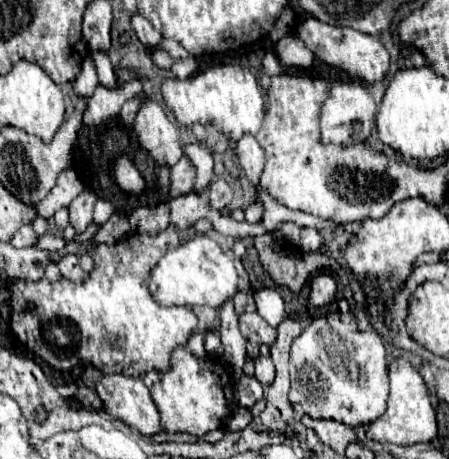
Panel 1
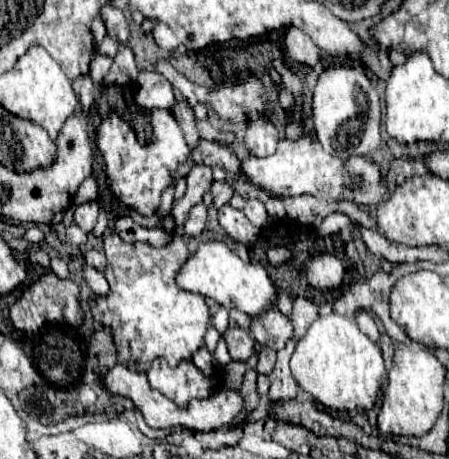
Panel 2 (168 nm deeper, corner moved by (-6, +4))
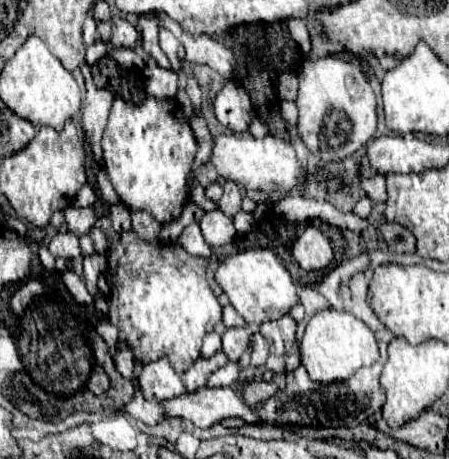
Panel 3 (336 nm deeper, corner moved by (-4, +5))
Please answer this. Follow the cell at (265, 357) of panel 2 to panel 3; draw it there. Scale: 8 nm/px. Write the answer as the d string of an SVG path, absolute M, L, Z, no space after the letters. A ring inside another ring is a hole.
M256 331L252 335L252 359L250 359L250 365L252 367L262 367L266 363L270 355L270 347L268 347L268 341Z

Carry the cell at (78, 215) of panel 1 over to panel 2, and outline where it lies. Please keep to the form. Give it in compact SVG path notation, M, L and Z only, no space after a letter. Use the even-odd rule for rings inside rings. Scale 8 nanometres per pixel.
M92 200L92 202L86 202L86 204L80 204L74 212L74 222L84 230L84 232L92 232L96 220L98 220L98 202Z

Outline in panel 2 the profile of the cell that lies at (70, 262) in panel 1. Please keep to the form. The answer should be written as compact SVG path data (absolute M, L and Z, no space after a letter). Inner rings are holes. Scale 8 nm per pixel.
M82 266L82 276L84 276L84 282L90 286L90 290L98 296L104 296L108 292L108 282L104 278L102 272L98 272L96 268L90 268L90 266Z

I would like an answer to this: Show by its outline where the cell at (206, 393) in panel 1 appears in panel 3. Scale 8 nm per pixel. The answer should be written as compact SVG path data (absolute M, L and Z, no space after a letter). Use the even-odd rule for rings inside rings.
M158 359L158 361L146 363L138 381L142 387L144 399L152 401L152 403L160 403L164 399L172 399L172 397L186 393L184 385L180 381L180 375L170 367L168 359Z

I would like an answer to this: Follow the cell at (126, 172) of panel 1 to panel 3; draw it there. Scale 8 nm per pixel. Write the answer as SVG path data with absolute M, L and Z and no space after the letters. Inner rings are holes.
M115 97L110 109L110 119L102 137L102 149L104 149L106 173L120 201L130 211L138 211L138 209L148 211L158 223L170 223L180 217L184 205L190 201L188 177L194 165L198 145L190 129L190 123L182 111L182 105L176 99L146 97L140 105L132 105L120 97Z

